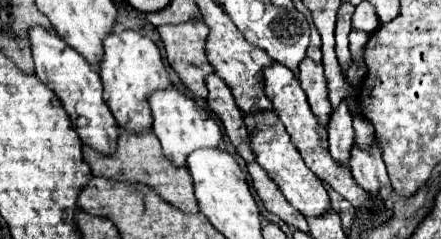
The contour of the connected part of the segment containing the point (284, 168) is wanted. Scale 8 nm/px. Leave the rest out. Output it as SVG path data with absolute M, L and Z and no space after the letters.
M275 109L269 111L257 111L243 117L247 129L249 129L249 141L251 151L255 155L255 161L269 173L269 177L279 185L285 199L301 211L305 217L309 215L321 215L329 209L329 195L321 183L321 179L305 165L299 151L293 147L283 123L275 115Z

